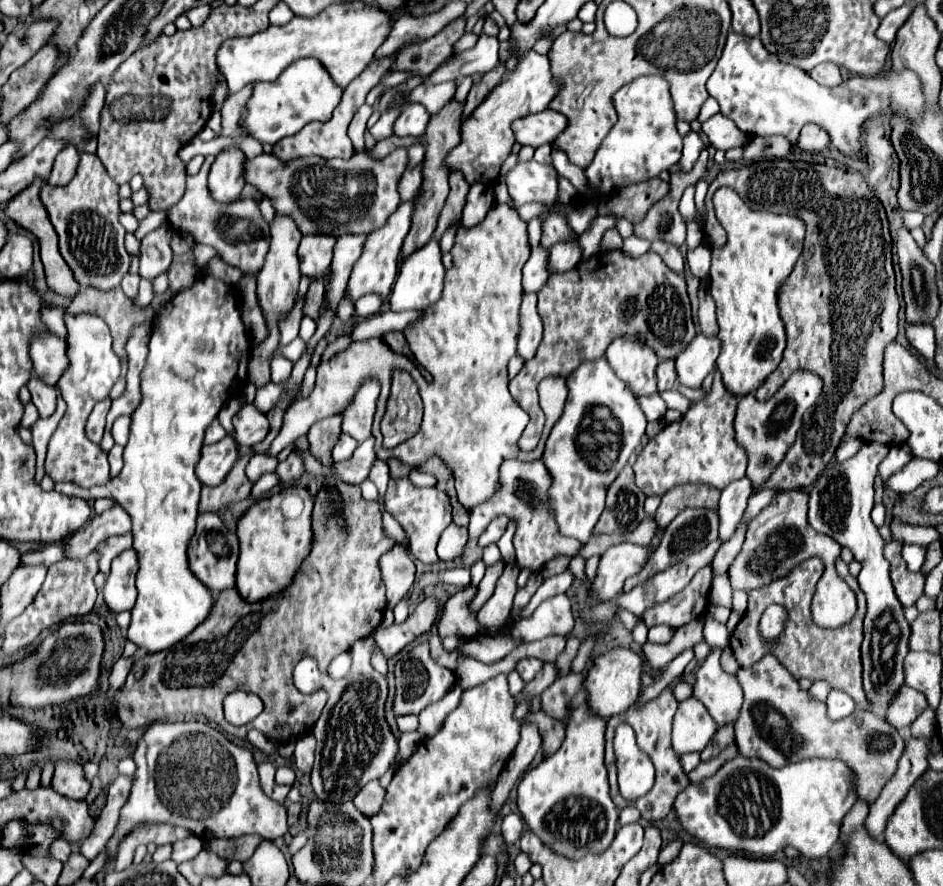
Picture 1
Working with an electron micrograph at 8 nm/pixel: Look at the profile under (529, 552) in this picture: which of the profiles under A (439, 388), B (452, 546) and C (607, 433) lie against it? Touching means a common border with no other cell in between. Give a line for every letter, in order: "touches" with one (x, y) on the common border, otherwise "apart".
A: touches (497, 477)
B: touches (468, 532)
C: touches (550, 513)

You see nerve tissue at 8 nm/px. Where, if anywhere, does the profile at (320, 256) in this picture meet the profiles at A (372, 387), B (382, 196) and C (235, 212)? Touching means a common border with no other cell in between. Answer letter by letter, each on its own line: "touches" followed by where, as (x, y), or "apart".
A: apart
B: touches (320, 233)
C: apart

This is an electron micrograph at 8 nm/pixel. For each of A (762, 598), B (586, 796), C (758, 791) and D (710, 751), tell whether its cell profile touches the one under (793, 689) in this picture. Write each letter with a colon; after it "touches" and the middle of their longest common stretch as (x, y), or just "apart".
A: touches (777, 661)
B: apart
C: touches (805, 759)
D: touches (733, 733)

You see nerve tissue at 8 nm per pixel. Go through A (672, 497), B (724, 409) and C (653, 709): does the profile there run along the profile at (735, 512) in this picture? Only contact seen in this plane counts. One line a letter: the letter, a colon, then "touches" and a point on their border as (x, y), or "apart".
A: touches (718, 501)
B: touches (731, 482)
C: apart

